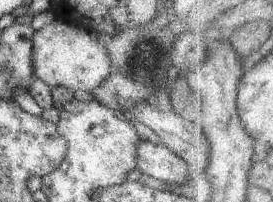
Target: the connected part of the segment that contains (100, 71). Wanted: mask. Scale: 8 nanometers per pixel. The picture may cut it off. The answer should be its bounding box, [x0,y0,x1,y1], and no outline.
[32,19,114,93]

